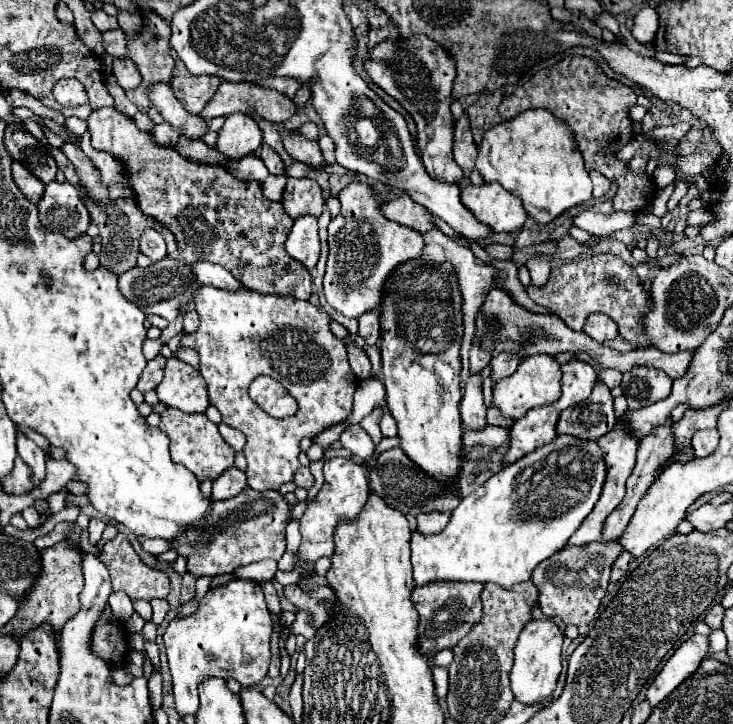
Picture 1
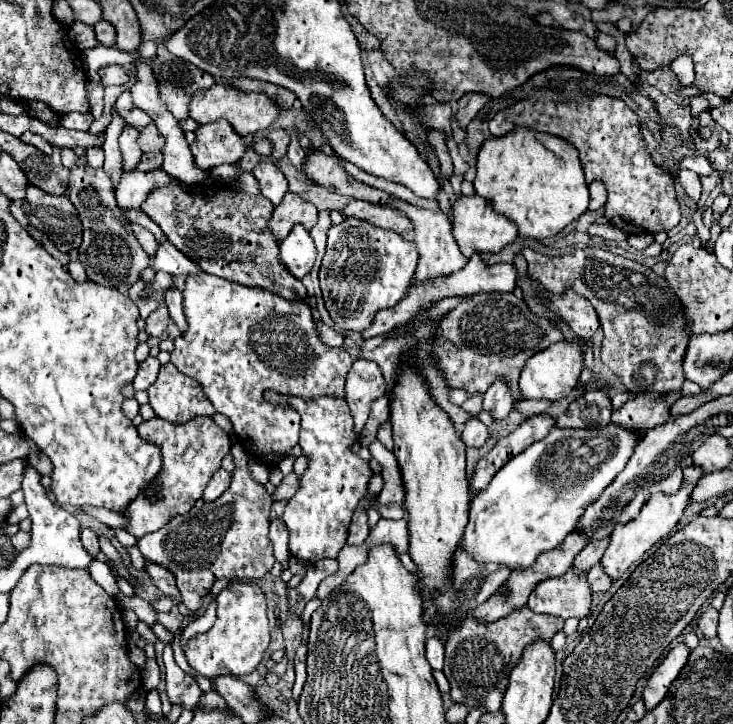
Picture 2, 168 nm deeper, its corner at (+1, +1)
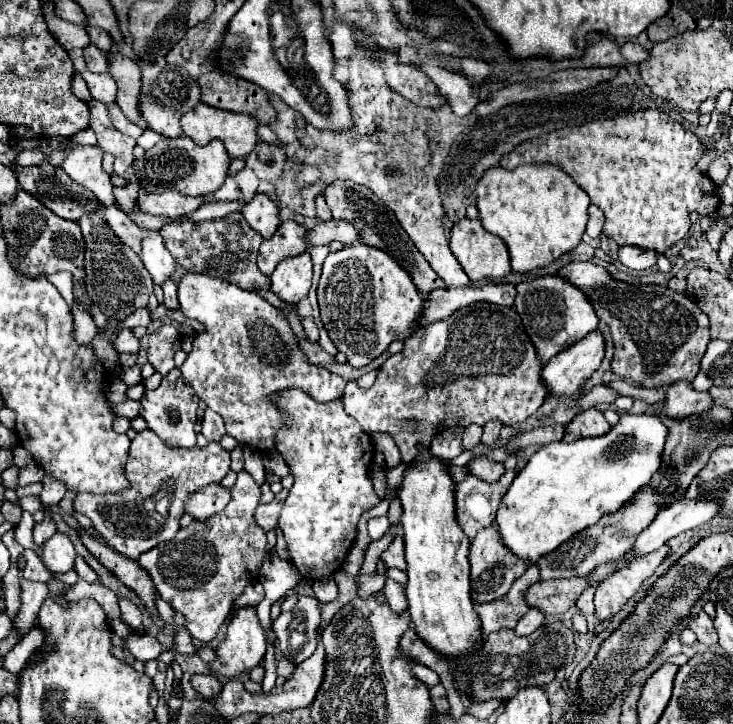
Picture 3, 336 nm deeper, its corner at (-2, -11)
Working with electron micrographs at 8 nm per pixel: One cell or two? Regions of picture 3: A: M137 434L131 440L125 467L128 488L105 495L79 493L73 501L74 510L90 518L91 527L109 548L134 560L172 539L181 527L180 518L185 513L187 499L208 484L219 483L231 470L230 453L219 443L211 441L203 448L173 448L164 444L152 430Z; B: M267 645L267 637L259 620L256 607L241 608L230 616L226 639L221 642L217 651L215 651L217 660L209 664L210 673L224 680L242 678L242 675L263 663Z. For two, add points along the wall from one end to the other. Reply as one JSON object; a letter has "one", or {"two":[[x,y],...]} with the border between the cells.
{"A":"one","B":"one"}

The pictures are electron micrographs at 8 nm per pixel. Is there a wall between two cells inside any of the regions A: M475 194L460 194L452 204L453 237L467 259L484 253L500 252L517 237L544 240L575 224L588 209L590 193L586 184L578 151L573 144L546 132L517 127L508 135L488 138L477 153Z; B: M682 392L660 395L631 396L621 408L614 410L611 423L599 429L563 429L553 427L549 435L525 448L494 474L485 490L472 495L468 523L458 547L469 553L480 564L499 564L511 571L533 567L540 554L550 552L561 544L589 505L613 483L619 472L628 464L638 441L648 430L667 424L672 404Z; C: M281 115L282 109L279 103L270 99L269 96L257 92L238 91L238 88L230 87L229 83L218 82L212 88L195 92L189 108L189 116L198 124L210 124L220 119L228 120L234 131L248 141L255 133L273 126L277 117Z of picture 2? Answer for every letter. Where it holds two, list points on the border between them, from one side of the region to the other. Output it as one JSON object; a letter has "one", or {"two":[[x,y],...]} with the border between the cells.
{"A":{"two":[[475,193],[483,195],[496,211],[506,215],[515,224],[518,236]]},"B":{"two":[[611,423],[629,428],[641,437]]},"C":"one"}

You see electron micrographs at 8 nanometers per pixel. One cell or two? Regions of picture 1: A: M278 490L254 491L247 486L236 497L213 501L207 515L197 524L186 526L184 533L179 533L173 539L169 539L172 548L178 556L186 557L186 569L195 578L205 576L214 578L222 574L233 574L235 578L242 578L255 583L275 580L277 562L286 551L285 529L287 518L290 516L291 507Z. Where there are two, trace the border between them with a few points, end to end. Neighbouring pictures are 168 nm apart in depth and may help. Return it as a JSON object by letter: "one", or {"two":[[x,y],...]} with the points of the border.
{"A":{"two":[[277,561],[273,558],[263,558],[238,566],[233,573]]}}

